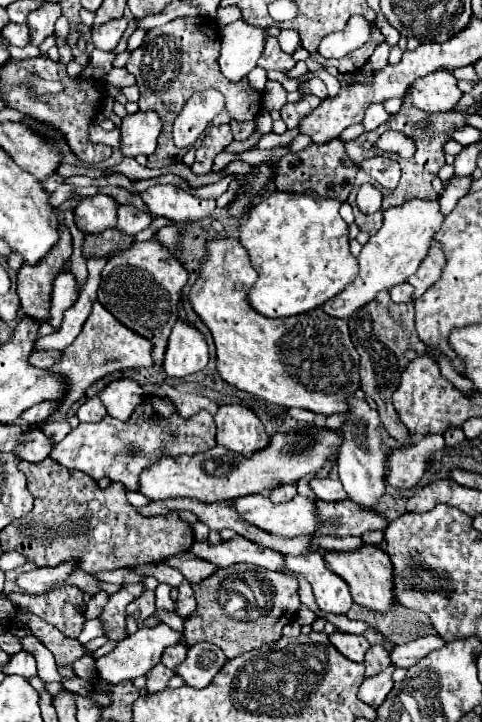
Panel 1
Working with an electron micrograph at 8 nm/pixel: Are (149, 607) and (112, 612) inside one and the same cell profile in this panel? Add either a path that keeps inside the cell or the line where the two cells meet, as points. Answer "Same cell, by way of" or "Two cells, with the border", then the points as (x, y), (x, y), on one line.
Two cells, with the border (128, 615), (126, 612), (127, 605), (141, 597), (144, 591), (146, 591), (146, 589)

